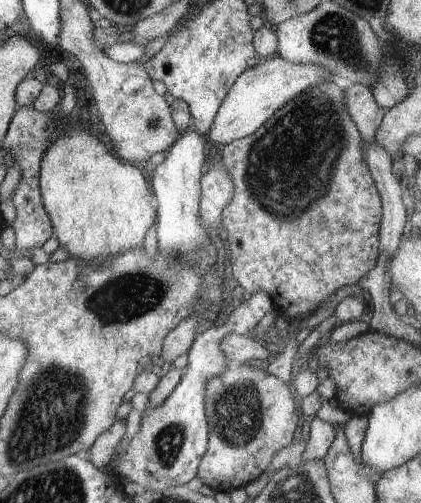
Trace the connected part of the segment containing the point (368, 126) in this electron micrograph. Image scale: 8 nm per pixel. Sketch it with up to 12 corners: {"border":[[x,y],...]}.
{"border":[[368,86],[344,91],[361,139],[372,144],[386,110]]}

